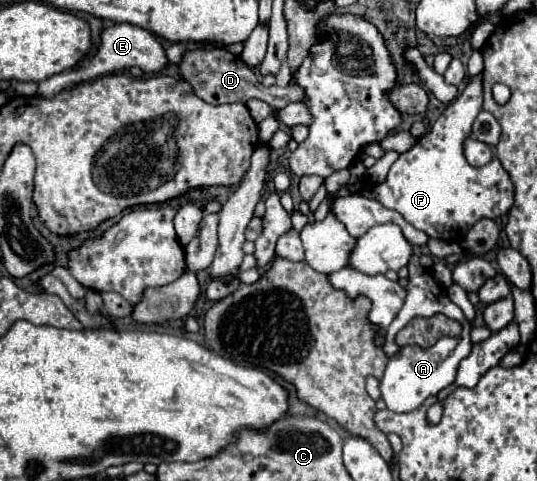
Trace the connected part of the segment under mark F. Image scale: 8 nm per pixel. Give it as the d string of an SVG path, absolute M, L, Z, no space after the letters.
M482 75L470 77L466 89L442 111L432 129L396 159L386 181L372 185L372 199L402 213L410 225L430 237L462 241L474 221L506 215L514 203L514 185L496 157L484 167L472 167L464 157L464 141L471 135L474 117L482 111L482 91Z

